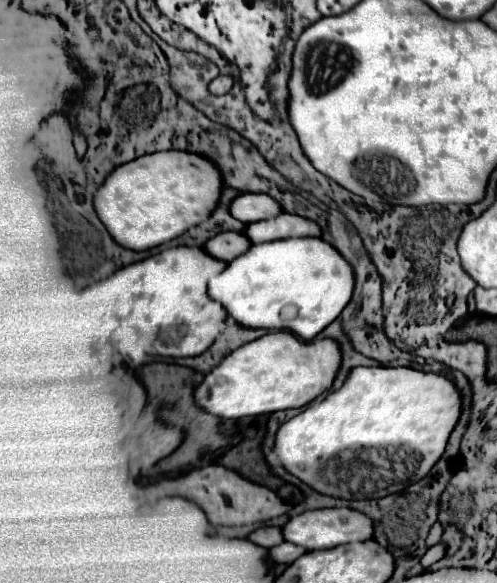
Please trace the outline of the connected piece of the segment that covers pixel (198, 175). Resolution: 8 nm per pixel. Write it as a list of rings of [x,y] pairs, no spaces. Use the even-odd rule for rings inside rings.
[[[168,150],[118,166],[96,194],[94,208],[114,240],[130,250],[148,250],[204,222],[220,202],[222,176],[204,156]]]

